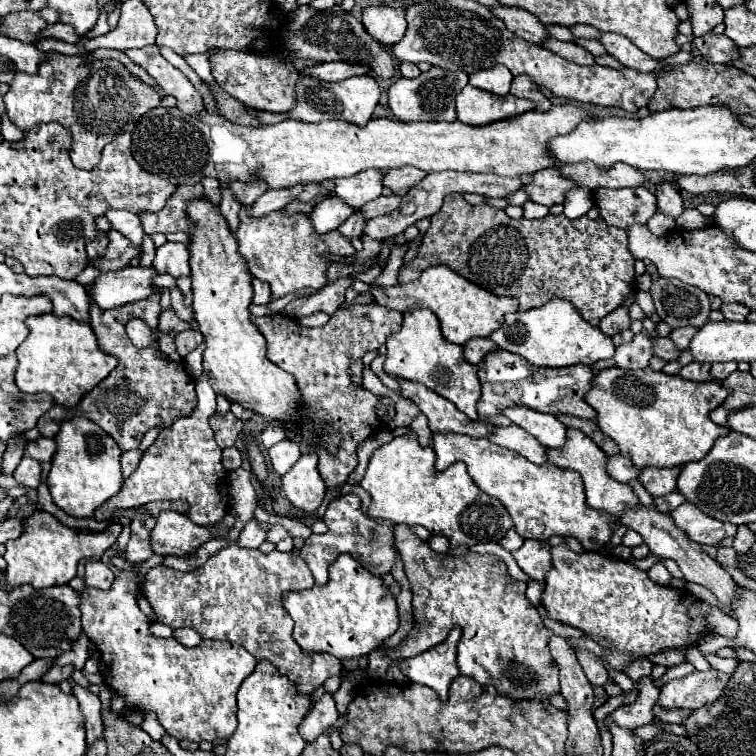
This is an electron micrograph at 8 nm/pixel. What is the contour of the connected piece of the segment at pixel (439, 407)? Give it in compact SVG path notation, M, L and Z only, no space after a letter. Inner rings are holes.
M398 380L398 384L400 394L404 398L410 398L420 408L420 412L426 414L432 434L456 432L456 434L468 434L472 438L484 438L492 432L490 424L468 420L450 400L444 400L440 394L428 390L424 384L412 380Z

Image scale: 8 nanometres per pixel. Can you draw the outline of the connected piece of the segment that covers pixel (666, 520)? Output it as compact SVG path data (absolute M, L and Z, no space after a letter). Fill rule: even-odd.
M640 506L640 508L626 508L622 514L620 514L620 522L630 528L630 530L636 530L642 538L644 538L644 544L650 548L652 554L660 556L660 558L672 558L678 568L682 570L684 578L688 582L696 582L696 584L702 584L706 586L708 590L712 590L716 594L716 598L730 610L732 610L732 604L736 602L736 582L732 580L732 576L716 562L712 560L700 544L688 540L688 536L684 536L684 532L680 532L680 528L674 524L672 516L670 514L662 514L658 512L656 508L646 508L646 506Z

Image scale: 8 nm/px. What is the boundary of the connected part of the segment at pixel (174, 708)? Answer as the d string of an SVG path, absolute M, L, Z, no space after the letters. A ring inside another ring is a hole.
M122 570L108 592L98 588L84 588L82 592L80 604L82 628L86 630L88 638L100 648L100 674L104 678L104 684L110 686L116 694L124 696L130 708L142 712L146 710L156 712L164 730L176 740L190 740L190 742L202 740L212 742L216 738L228 740L238 726L236 692L244 682L244 678L254 672L256 658L252 658L252 654L248 654L240 644L202 640L198 646L186 648L174 638L154 638L148 630L150 628L148 616L144 616L136 604L140 580L144 580L144 576Z

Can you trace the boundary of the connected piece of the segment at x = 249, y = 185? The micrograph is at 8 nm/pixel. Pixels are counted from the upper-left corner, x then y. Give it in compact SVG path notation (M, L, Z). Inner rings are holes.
M252 180L252 182L232 182L230 184L232 192L236 194L240 204L254 204L266 190L268 184L264 184L264 180Z

